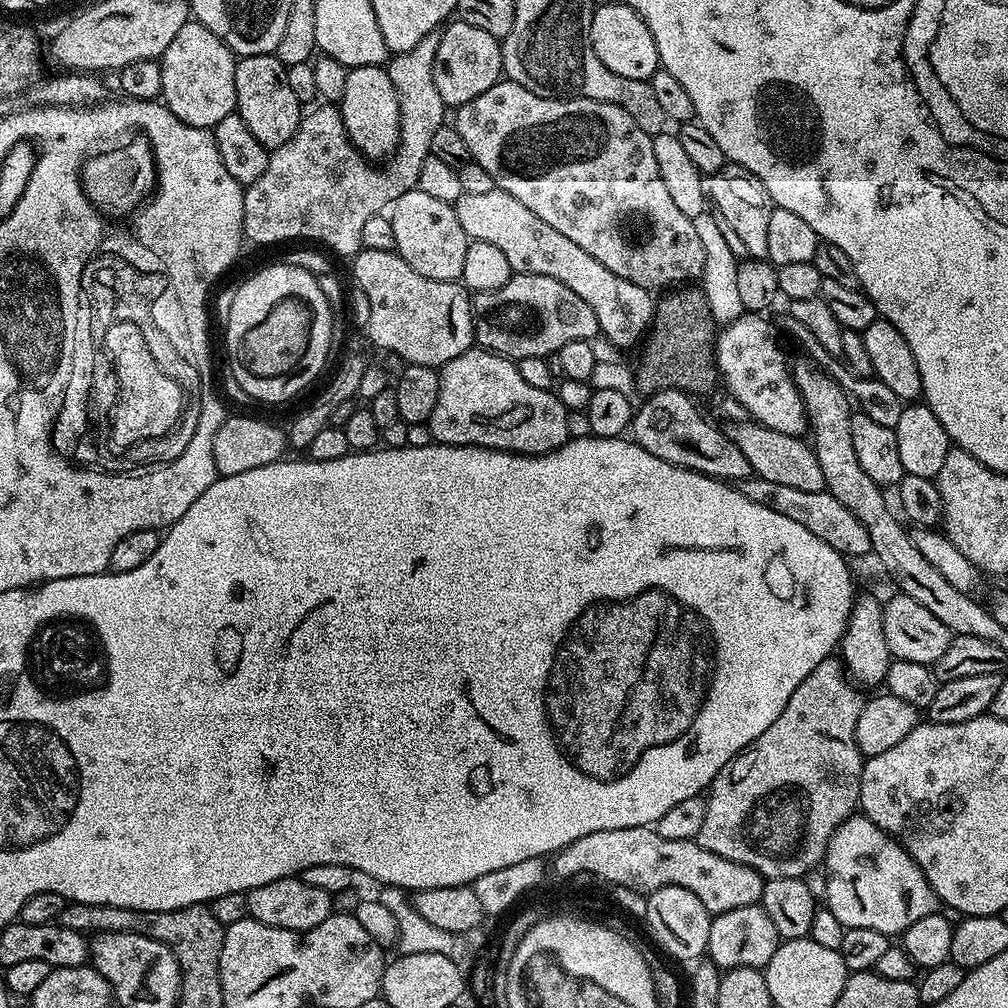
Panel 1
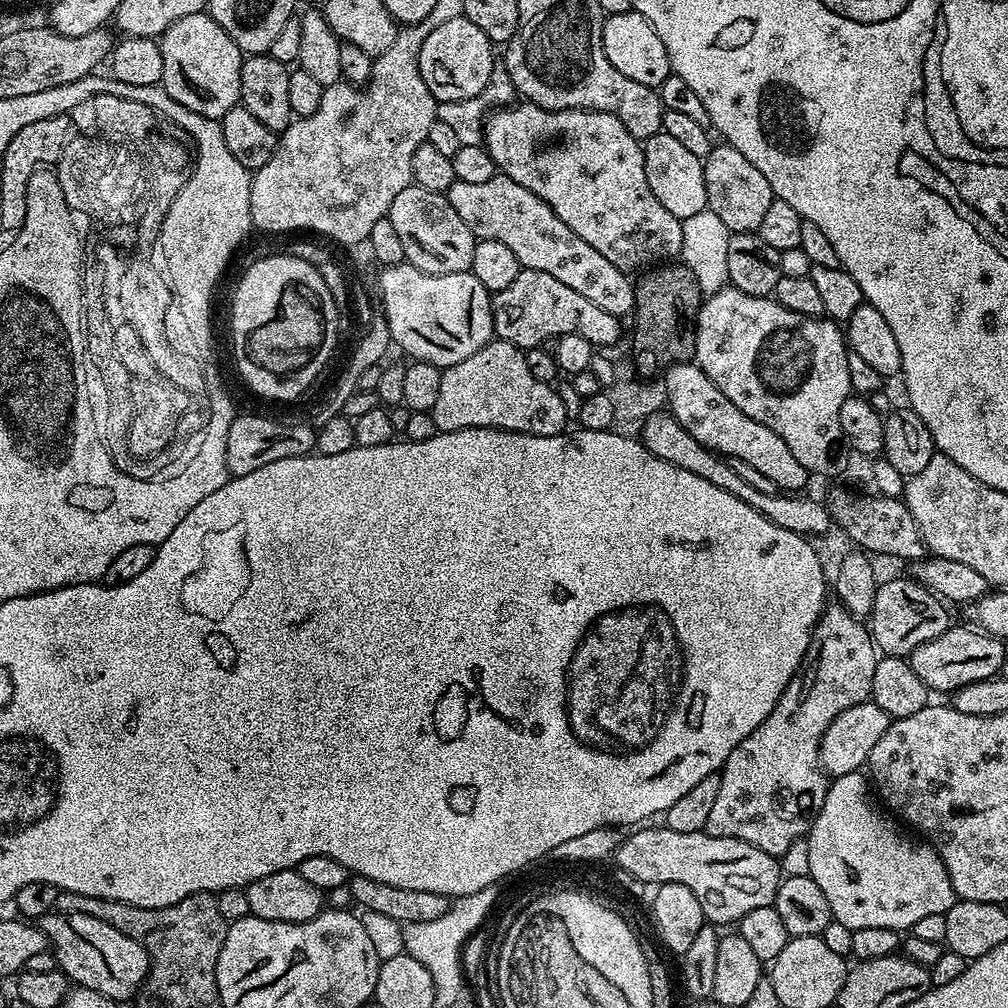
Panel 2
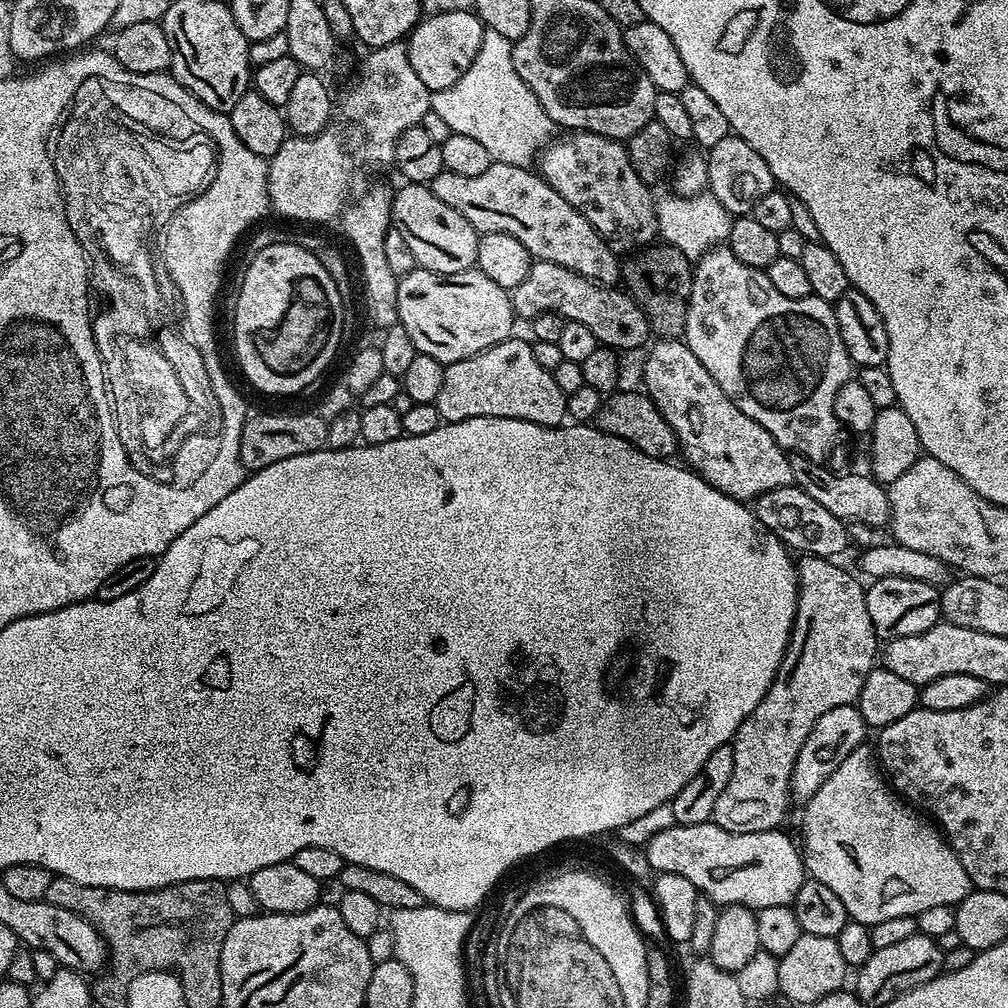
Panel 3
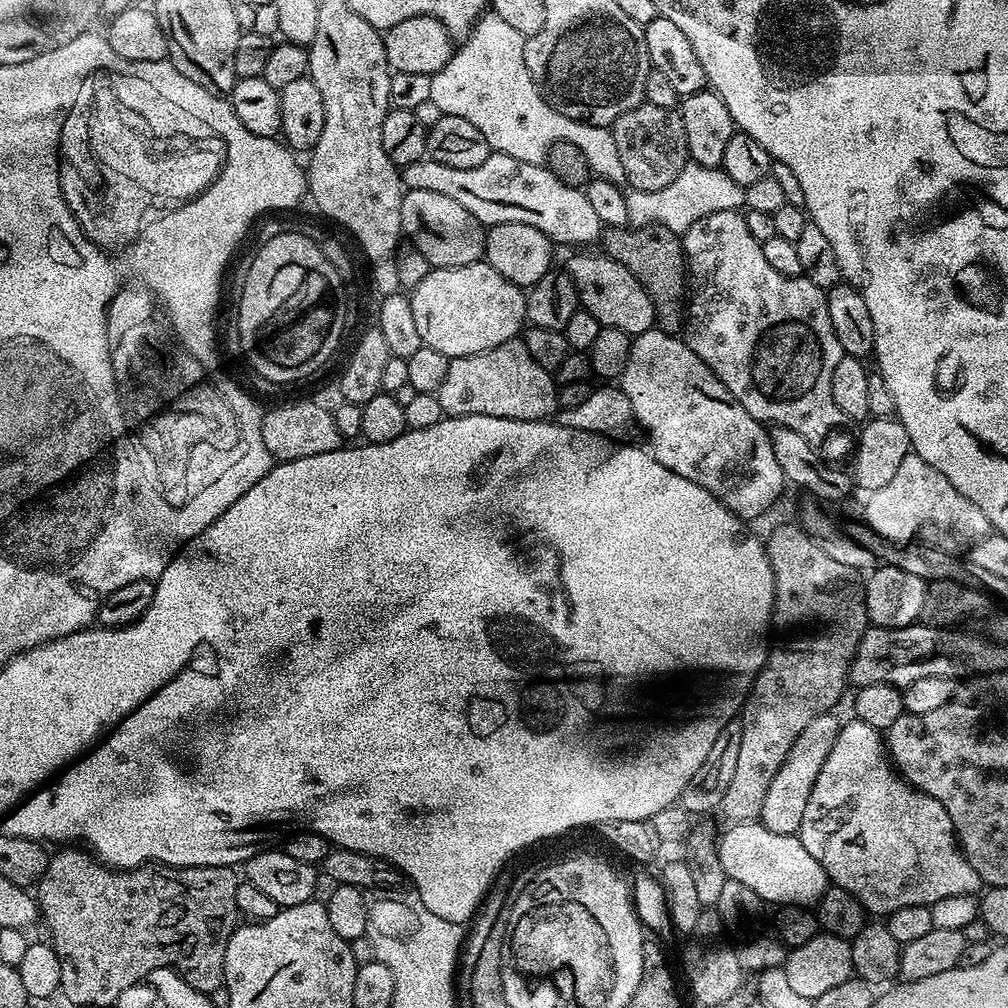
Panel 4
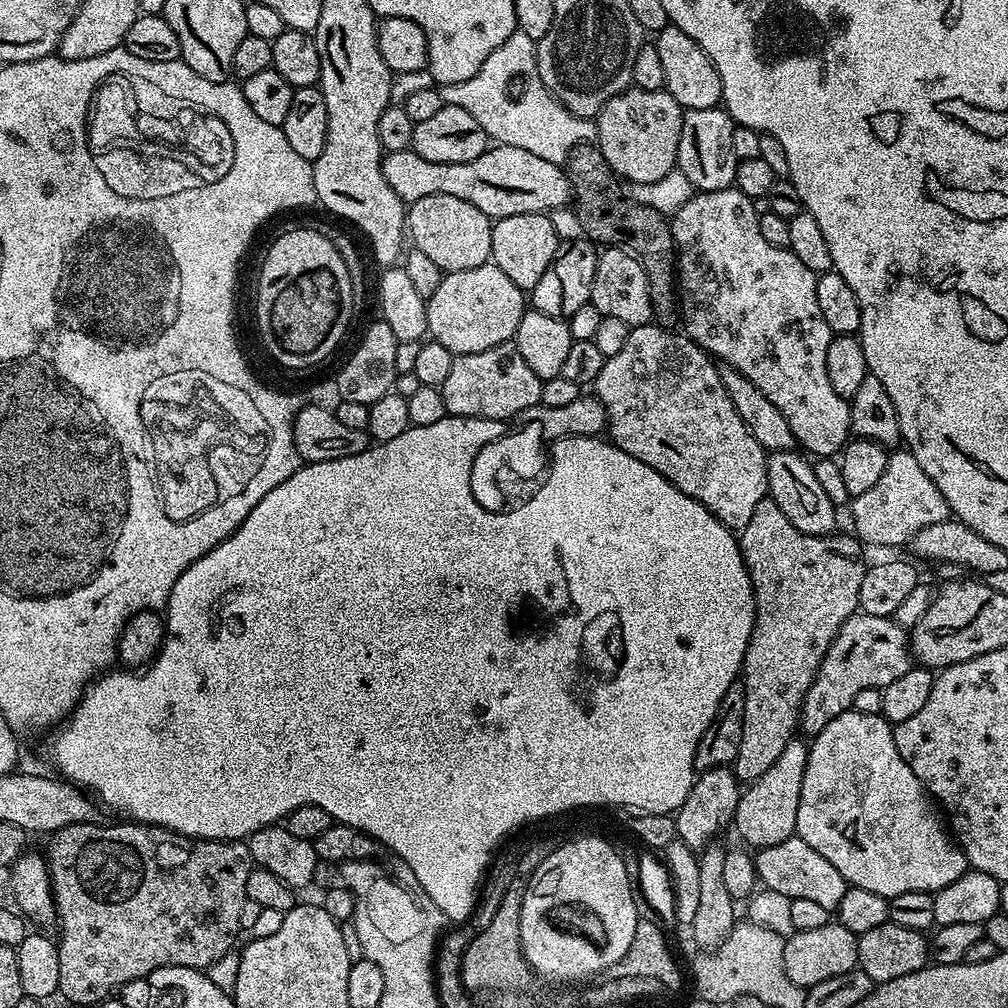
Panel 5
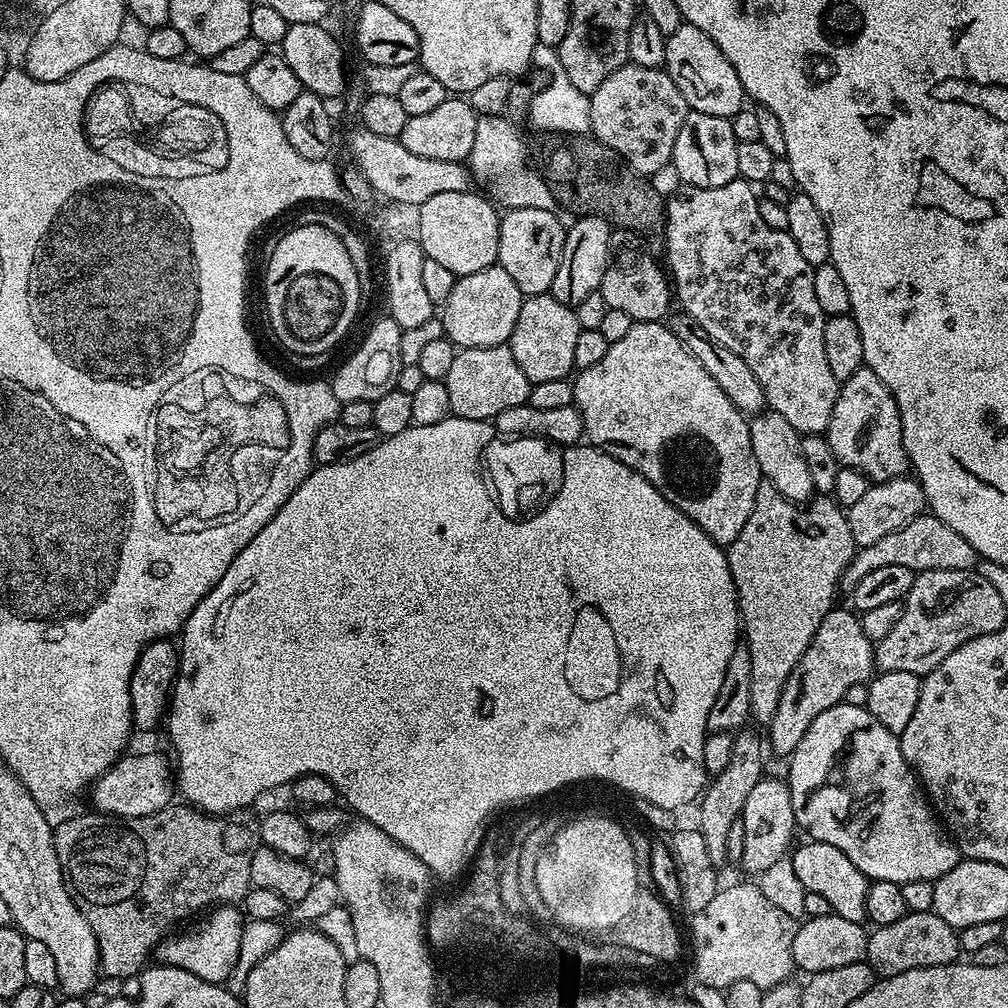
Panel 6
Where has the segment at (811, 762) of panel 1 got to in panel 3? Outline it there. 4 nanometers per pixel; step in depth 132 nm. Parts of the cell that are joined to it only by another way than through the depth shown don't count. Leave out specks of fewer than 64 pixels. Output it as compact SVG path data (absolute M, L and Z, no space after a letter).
M801 555L796 564L798 602L796 603L792 633L786 646L786 654L778 666L776 677L770 686L770 690L766 690L762 702L758 702L758 706L754 706L752 713L745 718L742 726L738 726L736 735L730 741L734 750L734 774L730 774L730 782L726 782L726 790L722 790L722 794L718 794L718 802L714 802L714 814L711 819L711 823L722 826L722 830L730 830L731 832L771 832L783 825L780 823L783 822L784 815L788 812L788 804L790 805L790 793L792 791L790 778L794 770L794 762L798 762L798 750L802 750L802 742L806 742L810 730L814 730L814 722L818 722L818 718L822 718L822 714L827 714L827 712L834 710L838 706L856 704L859 695L862 693L862 686L865 685L867 675L870 674L873 668L877 667L878 637L874 626L870 622L870 610L866 610L865 585L863 583L860 585L846 569L839 568L836 563L837 561L832 558L824 559L818 556Z

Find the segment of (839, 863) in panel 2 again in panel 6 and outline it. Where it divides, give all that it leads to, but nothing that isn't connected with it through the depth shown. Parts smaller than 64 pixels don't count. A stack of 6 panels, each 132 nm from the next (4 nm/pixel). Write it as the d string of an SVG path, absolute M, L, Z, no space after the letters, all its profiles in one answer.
M841 702L830 706L830 710L822 710L822 714L818 714L818 718L814 718L814 722L810 722L810 730L806 730L806 734L802 734L802 742L798 742L798 746L792 751L787 764L786 783L790 790L790 802L794 806L794 818L799 831L801 833L809 832L807 835L818 842L838 846L838 850L842 850L842 854L846 854L846 858L850 858L850 862L854 862L854 866L858 866L860 873L868 877L869 881L881 880L899 885L923 880L935 882L938 878L942 878L942 874L954 870L954 866L961 860L960 849L956 847L955 840L942 827L923 787L916 779L916 773L912 771L902 754L899 735L886 730L886 726L882 726L882 722L878 722L878 718L874 718L874 714L870 714L867 707L859 708Z

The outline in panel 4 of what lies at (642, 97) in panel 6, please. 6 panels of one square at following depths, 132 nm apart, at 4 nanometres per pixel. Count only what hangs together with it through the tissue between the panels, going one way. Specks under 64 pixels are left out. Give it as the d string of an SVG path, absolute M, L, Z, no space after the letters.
M635 100L629 108L623 108L621 112L612 117L607 125L610 138L610 151L614 154L614 162L618 165L618 174L630 182L638 190L658 190L658 186L666 186L678 170L686 167L684 159L684 135L682 134L682 118L675 107Z

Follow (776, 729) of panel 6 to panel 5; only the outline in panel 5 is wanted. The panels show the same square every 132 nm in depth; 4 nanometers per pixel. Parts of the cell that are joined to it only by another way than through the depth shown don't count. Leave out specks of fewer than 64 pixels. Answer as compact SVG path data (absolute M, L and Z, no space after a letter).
M855 611L838 630L830 650L822 658L816 671L810 690L800 711L799 731L805 737L816 736L838 714L852 708L854 698L862 690L877 688L883 690L890 682L902 678L906 670L914 666L914 657L910 647L910 636L905 629L897 626L895 619L887 616L875 616L862 611Z

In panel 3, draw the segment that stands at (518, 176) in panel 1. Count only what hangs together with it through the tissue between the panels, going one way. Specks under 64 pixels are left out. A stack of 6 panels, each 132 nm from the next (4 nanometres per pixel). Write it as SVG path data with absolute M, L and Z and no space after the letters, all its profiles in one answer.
M572 130L564 134L561 140L556 138L549 143L538 157L539 164L539 175L543 176L554 190L558 190L558 194L562 194L562 198L566 198L566 202L570 202L570 206L574 206L574 210L578 210L578 214L586 218L586 222L590 222L590 226L610 245L613 252L631 254L641 248L647 248L657 239L656 200L654 195L652 196L653 189L644 184L642 178L638 178L628 157L627 147L621 141L611 140L602 134Z

